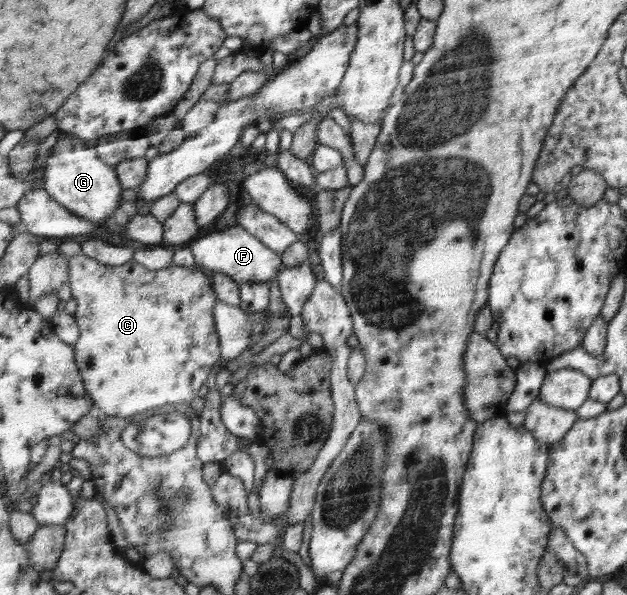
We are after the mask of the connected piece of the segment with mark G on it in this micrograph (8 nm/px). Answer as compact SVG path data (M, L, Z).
M74 135L59 139L51 147L51 154L42 166L45 170L44 179L37 188L47 191L49 196L80 217L104 226L123 202L121 199L123 186L115 168L104 164L96 147L87 146L85 142L85 139L79 139Z

